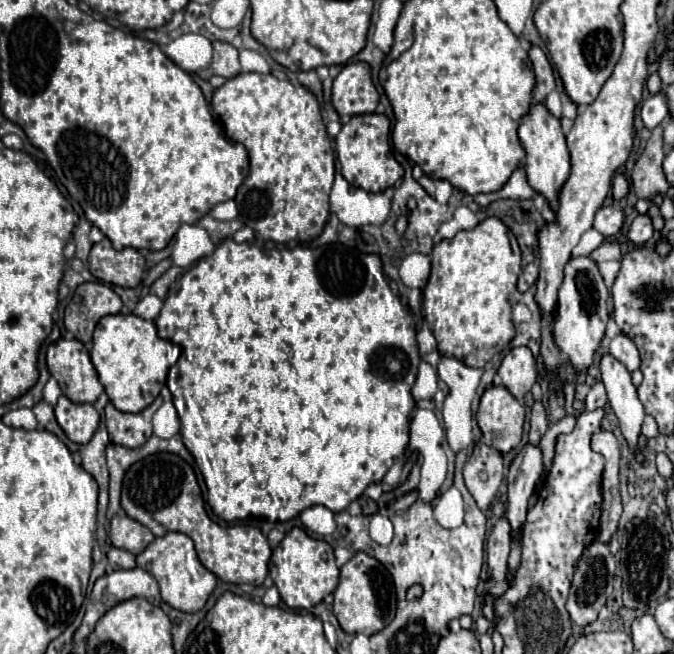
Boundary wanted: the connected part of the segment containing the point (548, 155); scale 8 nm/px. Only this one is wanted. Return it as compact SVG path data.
M535 103L519 121L519 139L527 153L525 171L527 171L529 185L535 191L543 193L549 199L551 209L555 211L555 191L559 191L559 187L563 185L563 179L567 179L567 171L569 171L569 155L567 155L567 143L565 143L565 135L561 131L561 123L555 115L549 113L549 109L543 103Z

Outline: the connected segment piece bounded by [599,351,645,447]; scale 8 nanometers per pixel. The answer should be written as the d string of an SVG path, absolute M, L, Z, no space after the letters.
M609 351L603 353L599 369L603 375L603 385L607 389L607 399L619 419L623 437L627 439L629 447L637 447L645 411L637 397L637 387L631 383L631 373Z

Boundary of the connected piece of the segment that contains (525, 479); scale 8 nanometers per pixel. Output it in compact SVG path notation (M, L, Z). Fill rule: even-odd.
M525 445L509 467L505 517L511 525L511 539L521 539L521 529L525 525L527 515L527 503L531 493L535 491L535 483L539 481L541 471L543 471L541 449L533 445Z

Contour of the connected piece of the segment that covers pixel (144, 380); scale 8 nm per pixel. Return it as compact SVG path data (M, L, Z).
M107 315L95 327L91 361L99 373L105 393L109 395L109 401L119 411L131 413L147 409L165 387L169 368L180 355L181 347L159 339L155 323L137 315Z

